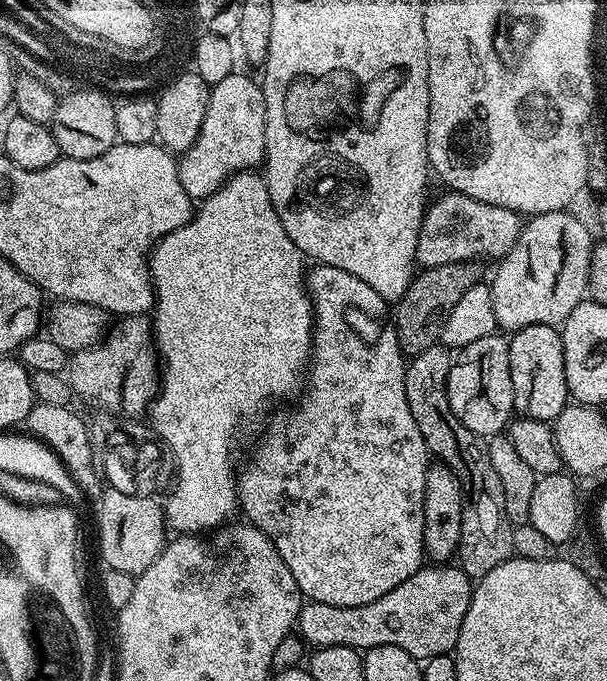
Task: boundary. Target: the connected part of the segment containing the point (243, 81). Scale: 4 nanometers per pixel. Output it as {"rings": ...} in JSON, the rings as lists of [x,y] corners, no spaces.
{"rings":[[[234,70],[222,82],[211,85],[198,138],[179,157],[176,169],[182,190],[194,202],[205,200],[220,189],[235,172],[256,170],[264,163],[266,150],[266,98],[264,89],[240,70]]]}

